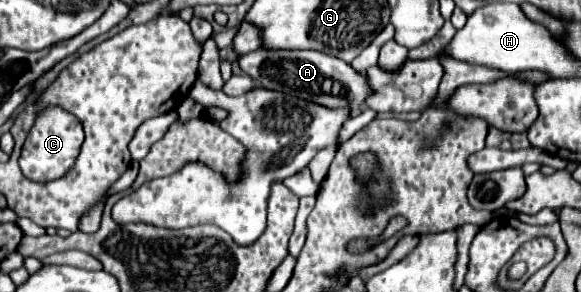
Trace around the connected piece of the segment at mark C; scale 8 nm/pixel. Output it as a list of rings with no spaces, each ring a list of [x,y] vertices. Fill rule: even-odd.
[[[49,106],[35,120],[35,126],[31,128],[27,142],[21,150],[19,168],[21,168],[23,176],[33,182],[49,182],[49,180],[57,180],[57,178],[65,176],[71,170],[71,166],[75,164],[83,140],[85,140],[85,136],[83,136],[81,122],[75,116],[67,114],[65,110],[59,110],[59,106]]]

